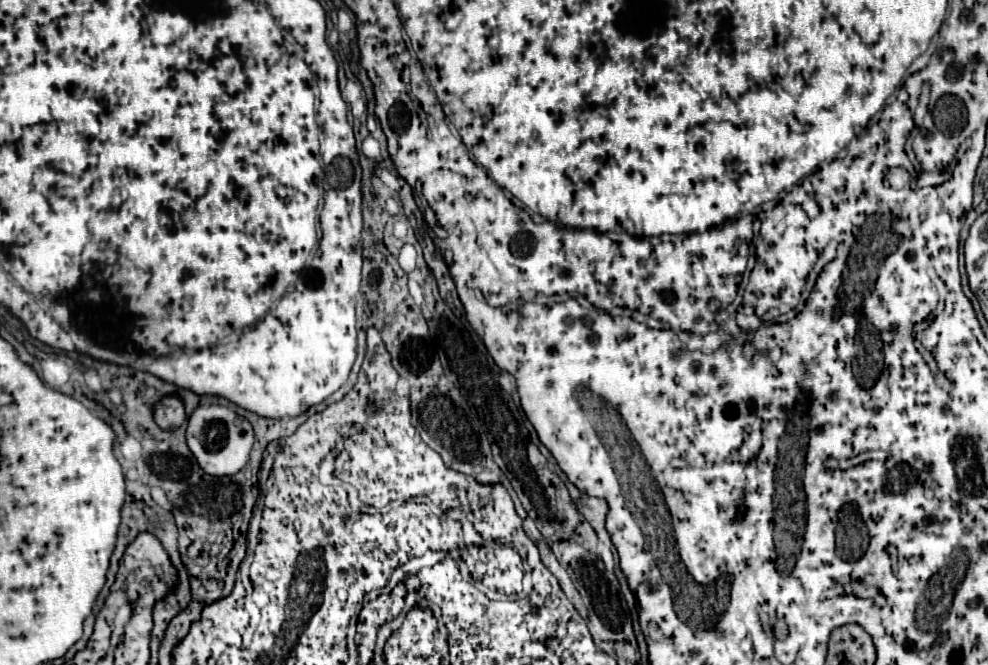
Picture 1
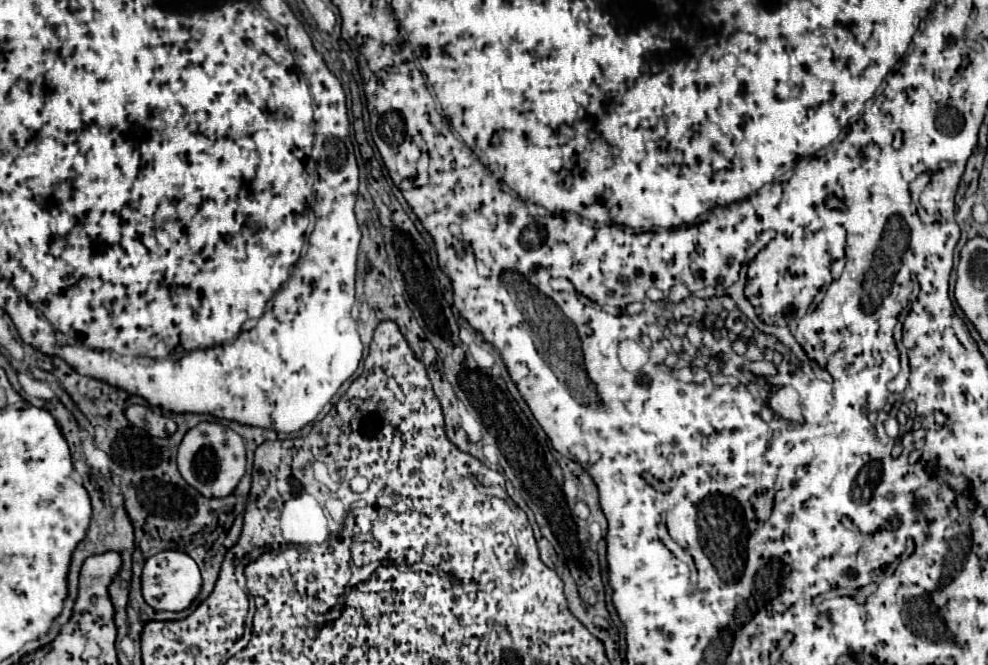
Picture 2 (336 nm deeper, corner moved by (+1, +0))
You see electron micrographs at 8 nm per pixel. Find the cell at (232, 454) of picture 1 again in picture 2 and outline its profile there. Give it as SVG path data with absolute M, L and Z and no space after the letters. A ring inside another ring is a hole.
M199 423L189 429L179 445L177 465L181 477L205 497L227 497L245 475L243 439L229 427L217 423Z

